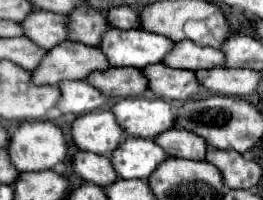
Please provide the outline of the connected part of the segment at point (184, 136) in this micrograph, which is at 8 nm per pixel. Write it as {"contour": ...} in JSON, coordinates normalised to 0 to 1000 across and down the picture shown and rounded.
{"contour":[[[654,640],[654,650],[593,680],[586,700],[593,700],[593,720],[608,720],[639,760],[639,780],[722,790],[722,800],[783,800],[791,710],[722,650]]]}

